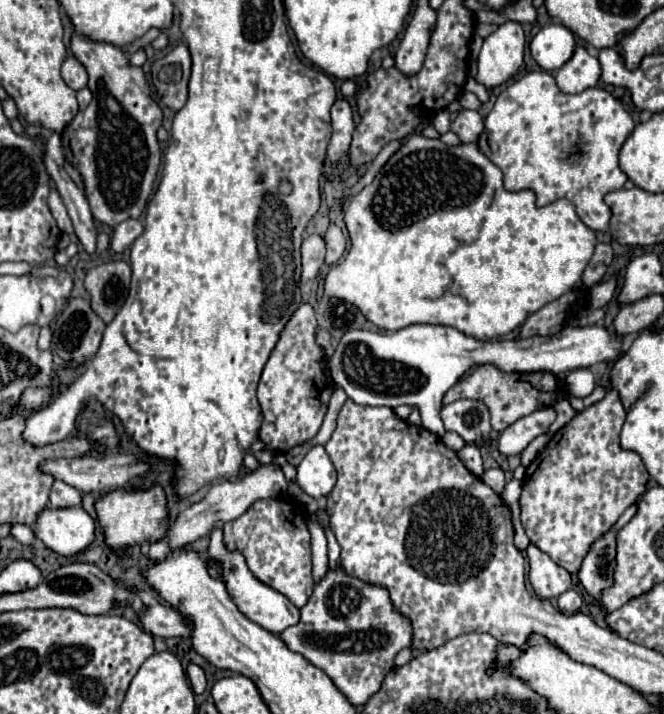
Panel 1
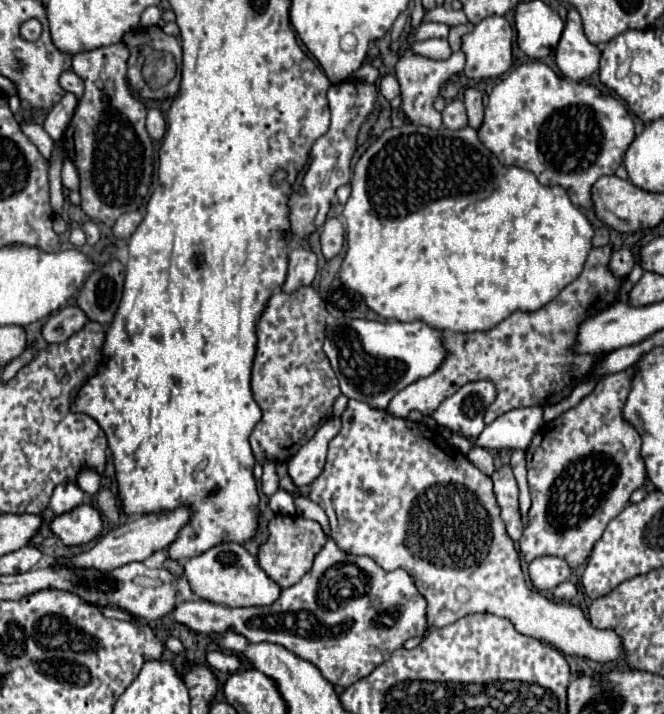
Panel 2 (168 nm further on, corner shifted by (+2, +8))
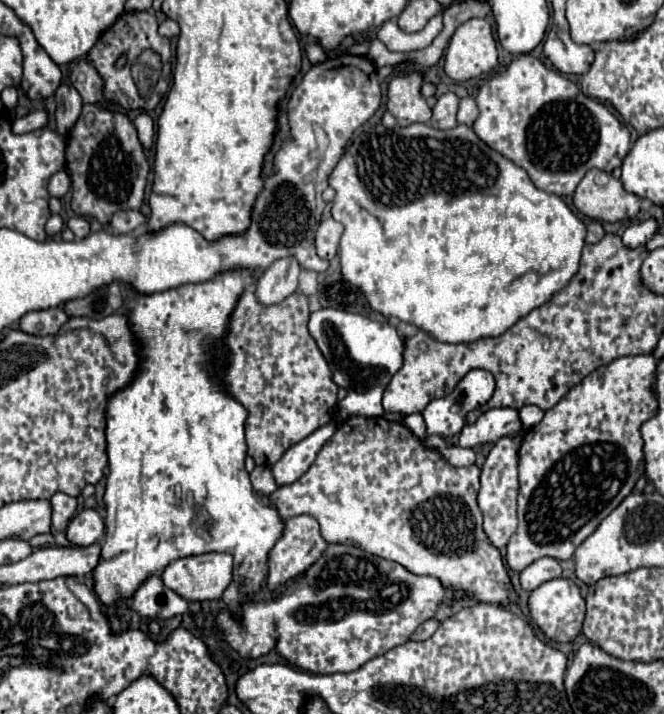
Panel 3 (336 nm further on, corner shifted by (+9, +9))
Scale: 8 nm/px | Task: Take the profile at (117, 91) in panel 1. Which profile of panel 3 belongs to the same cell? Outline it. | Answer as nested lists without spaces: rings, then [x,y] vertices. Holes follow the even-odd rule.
[[[86,57],[72,65],[70,81],[84,101],[82,113],[66,141],[66,169],[72,177],[72,211],[106,225],[116,211],[140,209],[150,165],[134,123],[124,113],[112,113],[102,107],[102,77]]]

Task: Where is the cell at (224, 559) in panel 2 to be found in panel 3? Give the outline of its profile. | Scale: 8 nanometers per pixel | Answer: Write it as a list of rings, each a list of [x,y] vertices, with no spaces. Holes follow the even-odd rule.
[[[202,553],[194,557],[182,557],[172,561],[164,573],[162,581],[166,587],[176,591],[186,601],[218,601],[222,599],[222,593],[234,579],[234,567],[232,567],[232,555],[230,553]]]

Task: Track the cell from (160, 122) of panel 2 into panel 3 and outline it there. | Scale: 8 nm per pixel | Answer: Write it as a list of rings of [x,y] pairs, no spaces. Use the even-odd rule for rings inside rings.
[[[140,113],[136,119],[134,119],[134,125],[138,129],[138,137],[140,137],[140,143],[144,149],[150,149],[152,143],[154,143],[154,121],[148,113]]]

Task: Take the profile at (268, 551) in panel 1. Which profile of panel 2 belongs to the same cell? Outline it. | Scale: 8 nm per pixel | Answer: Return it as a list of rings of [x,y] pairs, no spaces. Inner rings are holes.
[[[277,514],[269,522],[269,540],[259,550],[259,566],[281,588],[289,588],[289,586],[297,584],[297,580],[301,580],[301,576],[305,576],[309,572],[315,556],[325,546],[325,542],[327,542],[327,536],[319,522],[307,520],[303,516]]]

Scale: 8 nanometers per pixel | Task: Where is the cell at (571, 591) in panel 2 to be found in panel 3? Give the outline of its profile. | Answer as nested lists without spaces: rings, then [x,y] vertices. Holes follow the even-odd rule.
[[[552,579],[552,581],[546,581],[542,583],[538,589],[534,589],[530,593],[530,599],[528,599],[528,605],[530,605],[530,613],[532,613],[532,619],[536,619],[542,627],[542,633],[550,639],[556,639],[558,643],[564,643],[564,641],[572,641],[578,633],[580,633],[580,625],[584,621],[584,599],[580,595],[580,589],[574,581],[570,579]]]

